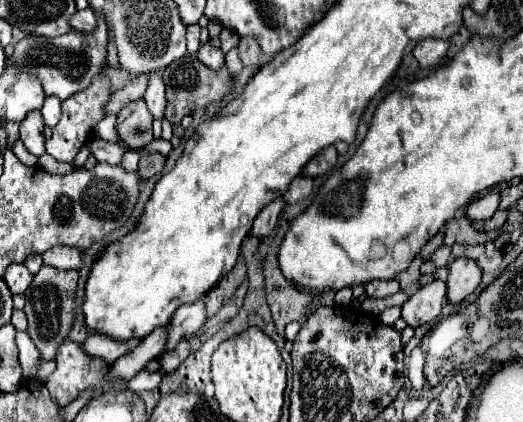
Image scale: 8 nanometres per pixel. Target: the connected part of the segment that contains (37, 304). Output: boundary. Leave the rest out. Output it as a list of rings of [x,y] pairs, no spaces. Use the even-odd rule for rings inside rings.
[[[42,266],[26,290],[24,312],[28,316],[28,334],[34,340],[36,348],[42,352],[44,360],[56,356],[58,346],[66,340],[72,322],[74,322],[74,292],[76,292],[78,272],[76,270],[56,270],[52,266]]]

